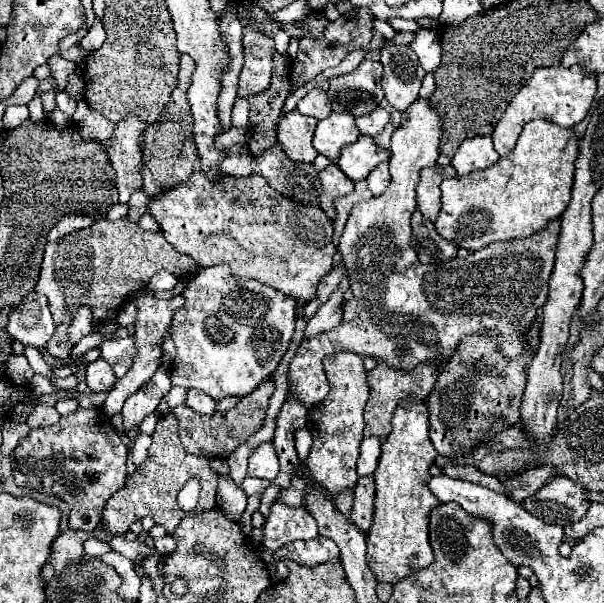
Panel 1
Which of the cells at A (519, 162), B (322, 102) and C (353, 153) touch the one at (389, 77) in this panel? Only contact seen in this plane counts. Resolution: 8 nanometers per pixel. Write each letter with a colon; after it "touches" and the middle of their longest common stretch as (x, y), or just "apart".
A: apart
B: apart
C: apart

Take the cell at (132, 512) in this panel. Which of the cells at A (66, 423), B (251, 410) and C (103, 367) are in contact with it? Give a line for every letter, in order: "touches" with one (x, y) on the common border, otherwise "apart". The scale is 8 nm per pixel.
A: touches (102, 513)
B: touches (180, 439)
C: apart

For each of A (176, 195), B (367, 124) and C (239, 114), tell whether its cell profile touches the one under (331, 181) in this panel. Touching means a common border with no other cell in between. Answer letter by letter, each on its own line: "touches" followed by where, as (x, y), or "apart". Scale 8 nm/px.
A: touches (326, 213)
B: apart
C: apart

